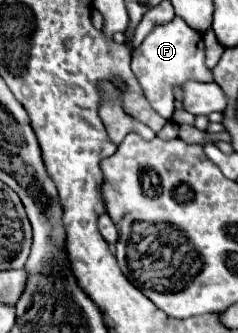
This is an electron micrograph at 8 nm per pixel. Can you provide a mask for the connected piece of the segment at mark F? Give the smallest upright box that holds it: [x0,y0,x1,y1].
[132,17,212,120]

